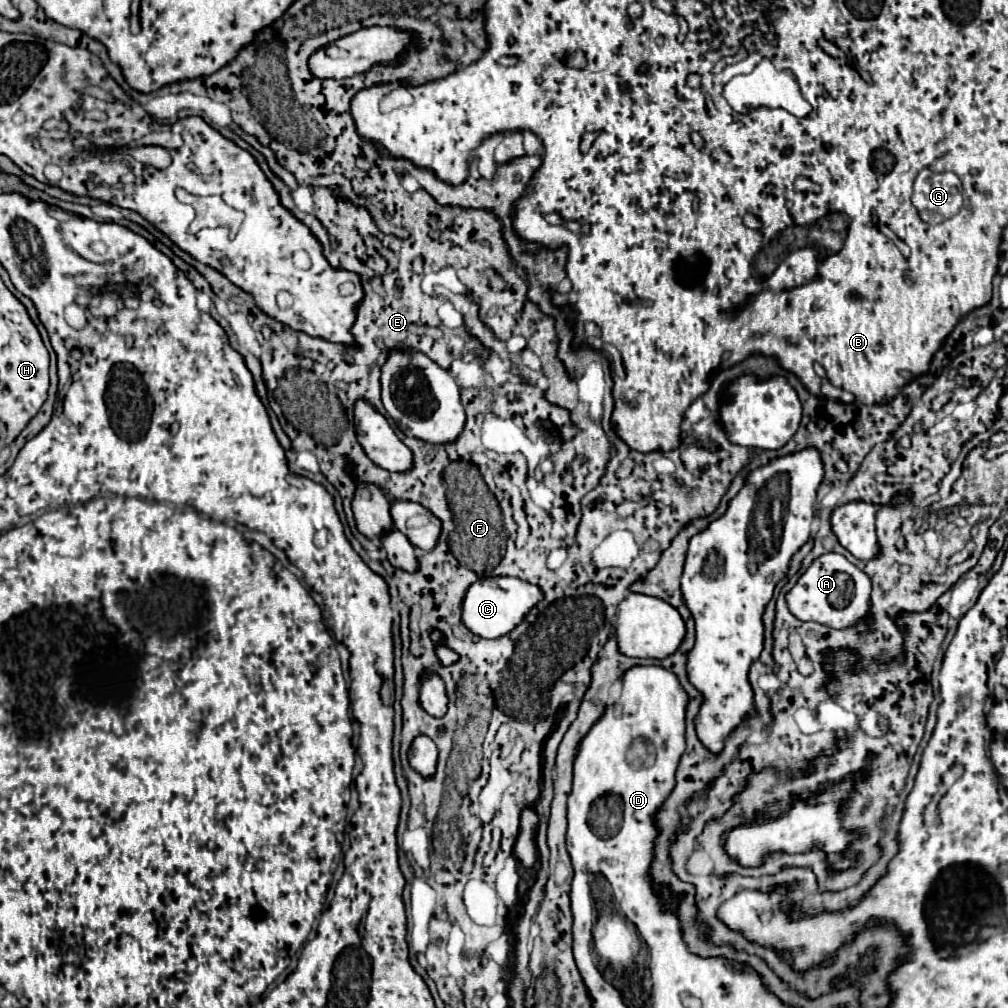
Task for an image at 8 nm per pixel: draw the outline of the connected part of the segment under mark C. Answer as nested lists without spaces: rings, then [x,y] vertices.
[[[491,576],[475,582],[463,602],[463,622],[465,626],[481,636],[481,638],[501,638],[503,634],[509,634],[523,618],[529,614],[529,610],[543,600],[543,590],[539,586],[533,586],[519,578],[501,578]]]

